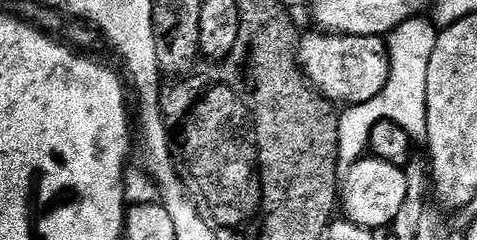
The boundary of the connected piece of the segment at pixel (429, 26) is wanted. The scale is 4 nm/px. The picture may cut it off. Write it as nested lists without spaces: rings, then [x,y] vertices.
[[[417,16],[405,20],[387,37],[390,74],[385,88],[370,104],[386,104],[386,108],[370,108],[370,120],[394,121],[402,125],[413,143],[424,144],[427,140],[427,92],[428,65],[436,48],[439,29],[431,19]]]

